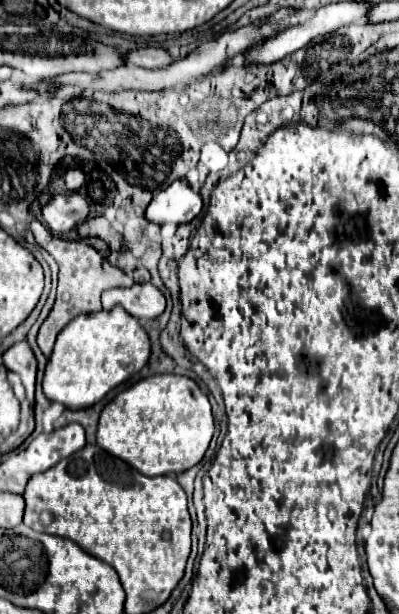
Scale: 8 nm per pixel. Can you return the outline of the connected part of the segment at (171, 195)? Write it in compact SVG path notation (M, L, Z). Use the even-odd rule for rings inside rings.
M174 181L164 193L154 195L146 209L146 219L164 225L164 223L190 223L202 209L200 193L194 193L184 181Z

